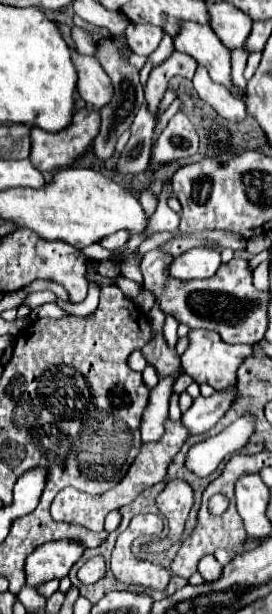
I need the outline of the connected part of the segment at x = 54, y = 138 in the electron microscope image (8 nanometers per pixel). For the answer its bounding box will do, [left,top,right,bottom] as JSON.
[30,107,100,171]

